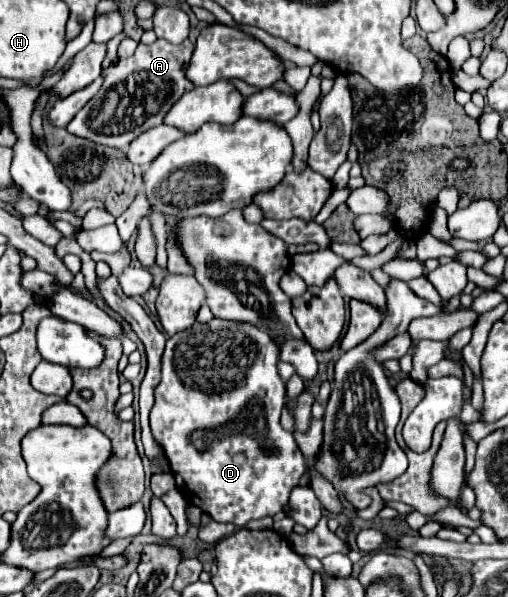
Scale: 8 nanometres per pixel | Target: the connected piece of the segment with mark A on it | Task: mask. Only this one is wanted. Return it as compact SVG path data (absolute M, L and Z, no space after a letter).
M157 39L151 45L139 43L131 57L119 59L115 65L103 69L103 89L91 97L91 101L71 119L65 129L77 137L95 141L97 145L127 151L127 145L137 135L161 125L171 105L193 87L193 83L185 77L191 55L193 43L189 39L181 45L173 45L163 39Z

